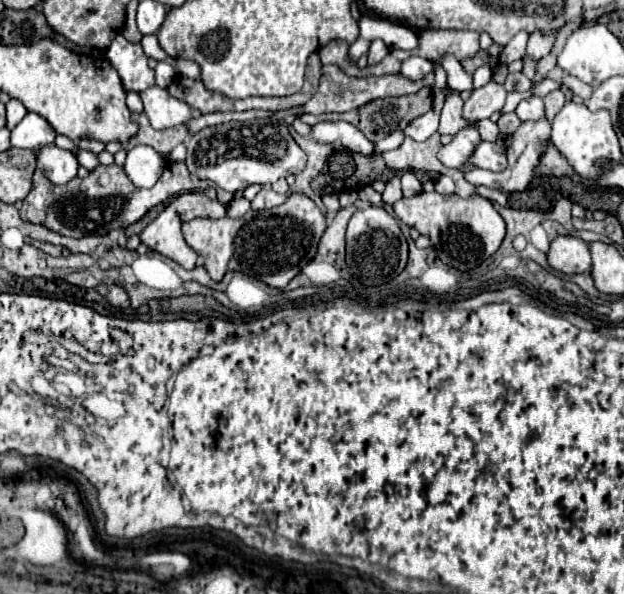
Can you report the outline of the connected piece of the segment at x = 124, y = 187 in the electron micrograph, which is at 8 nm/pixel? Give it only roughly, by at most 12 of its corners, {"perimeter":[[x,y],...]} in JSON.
{"perimeter":[[183,161],[151,189],[117,165],[53,185],[35,171],[21,219],[67,237],[107,235],[211,183]]}

